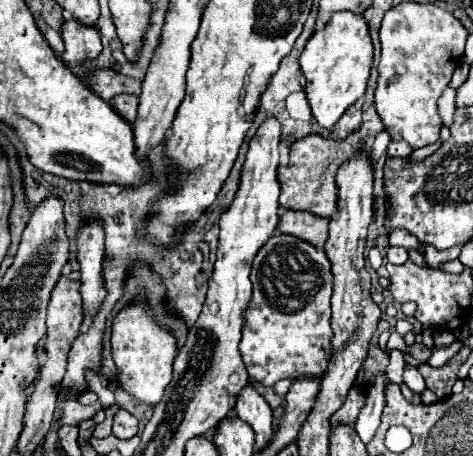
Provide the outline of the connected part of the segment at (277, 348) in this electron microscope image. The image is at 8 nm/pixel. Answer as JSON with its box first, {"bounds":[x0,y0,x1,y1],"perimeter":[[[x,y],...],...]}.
{"bounds":[239,233,333,387],"perimeter":[[[277,233],[255,255],[251,267],[251,283],[253,283],[253,297],[243,313],[245,325],[239,343],[239,351],[249,377],[265,387],[273,387],[281,379],[297,379],[303,375],[321,377],[327,369],[327,359],[331,353],[331,337],[333,337],[331,331],[333,275],[325,251],[319,251],[313,245],[303,243],[297,237]]]}

